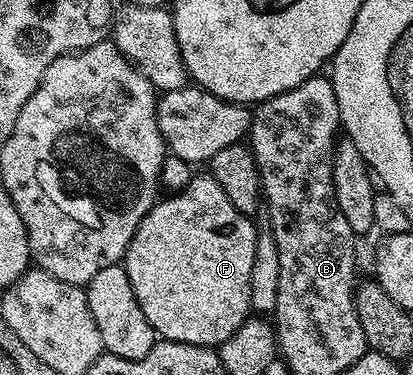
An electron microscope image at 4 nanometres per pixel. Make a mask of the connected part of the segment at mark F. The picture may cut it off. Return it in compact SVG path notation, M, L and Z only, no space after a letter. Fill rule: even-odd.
M211 173L193 174L186 189L164 198L148 210L146 217L142 217L126 249L122 260L126 277L130 277L134 297L138 297L142 313L146 313L146 321L150 321L161 340L219 348L241 327L252 311L250 272L254 270L257 224L252 224L249 216L234 209L230 197L226 197L222 185L218 185Z

